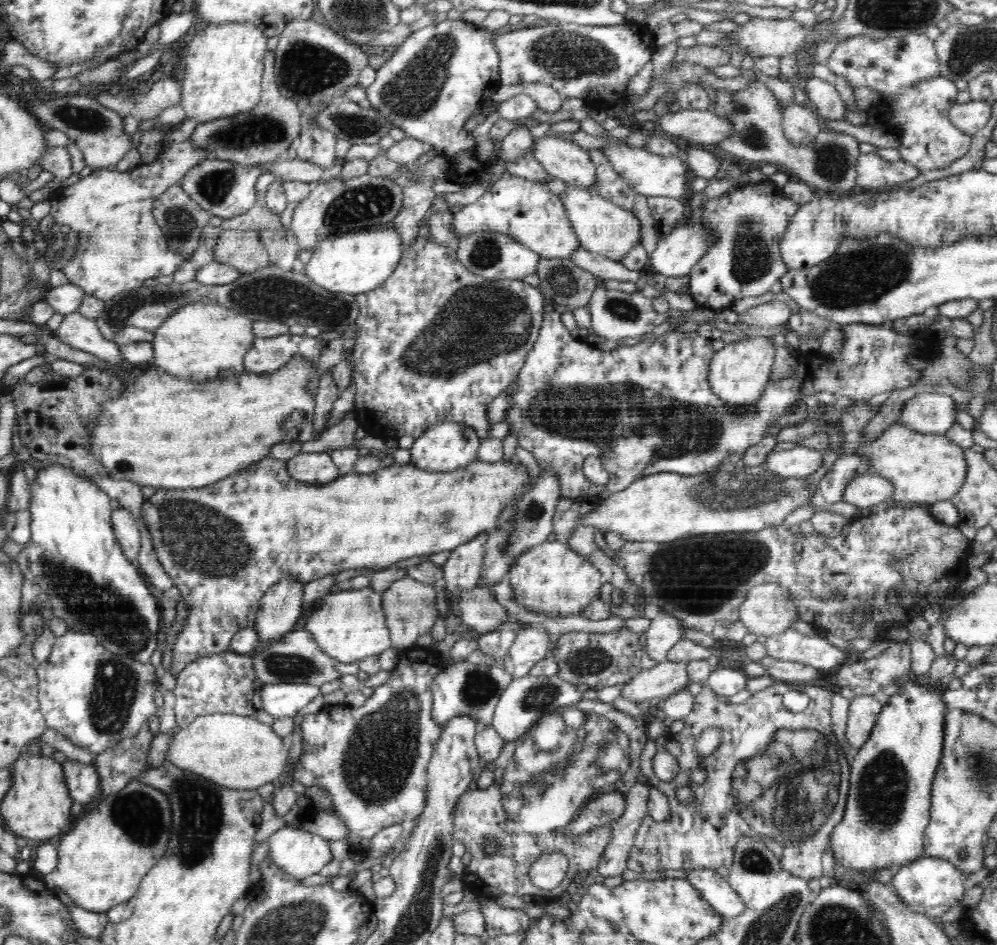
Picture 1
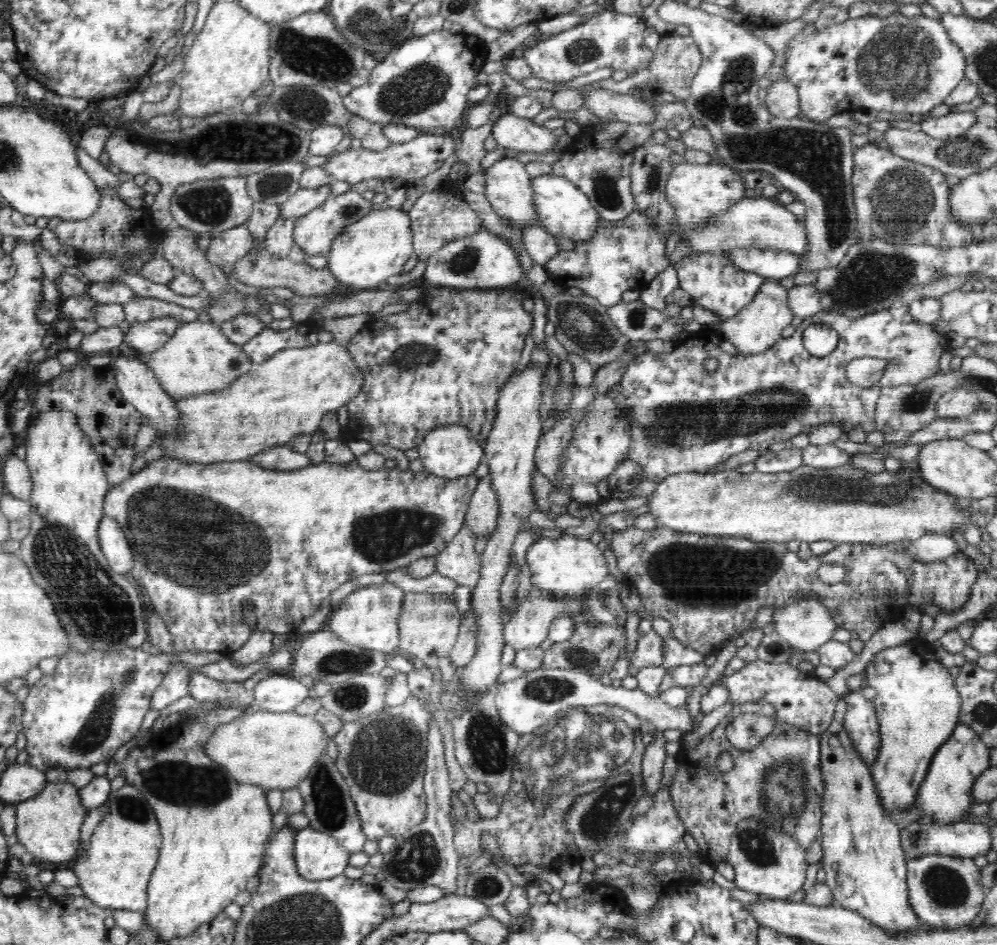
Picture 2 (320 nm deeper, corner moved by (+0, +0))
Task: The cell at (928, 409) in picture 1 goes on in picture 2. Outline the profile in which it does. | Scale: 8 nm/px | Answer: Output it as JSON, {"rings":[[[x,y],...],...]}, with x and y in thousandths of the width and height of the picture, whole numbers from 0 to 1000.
{"rings":[[[959,411],[955,415],[949,415],[940,425],[940,440],[947,443],[963,443],[984,432],[984,421],[968,411]]]}

